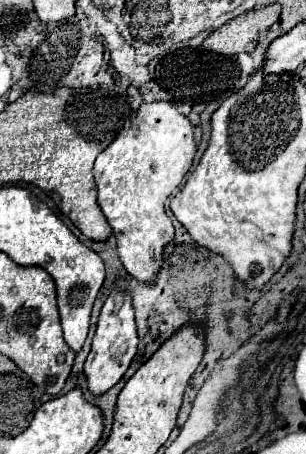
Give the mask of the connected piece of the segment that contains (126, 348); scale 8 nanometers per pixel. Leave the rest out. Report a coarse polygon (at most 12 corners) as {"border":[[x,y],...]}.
{"border":[[114,289],[84,365],[90,393],[112,389],[138,353],[132,297]]}

